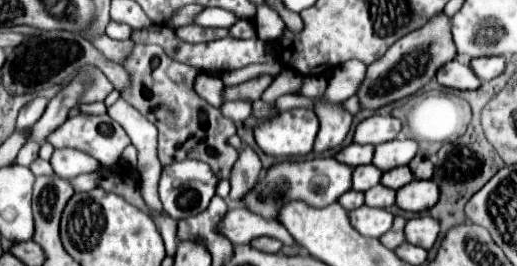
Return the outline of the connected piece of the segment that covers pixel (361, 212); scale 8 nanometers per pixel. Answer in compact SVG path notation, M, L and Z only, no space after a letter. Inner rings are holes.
M361 205L349 213L351 225L365 237L381 237L389 231L393 223L393 215L385 209L373 209L367 205Z

